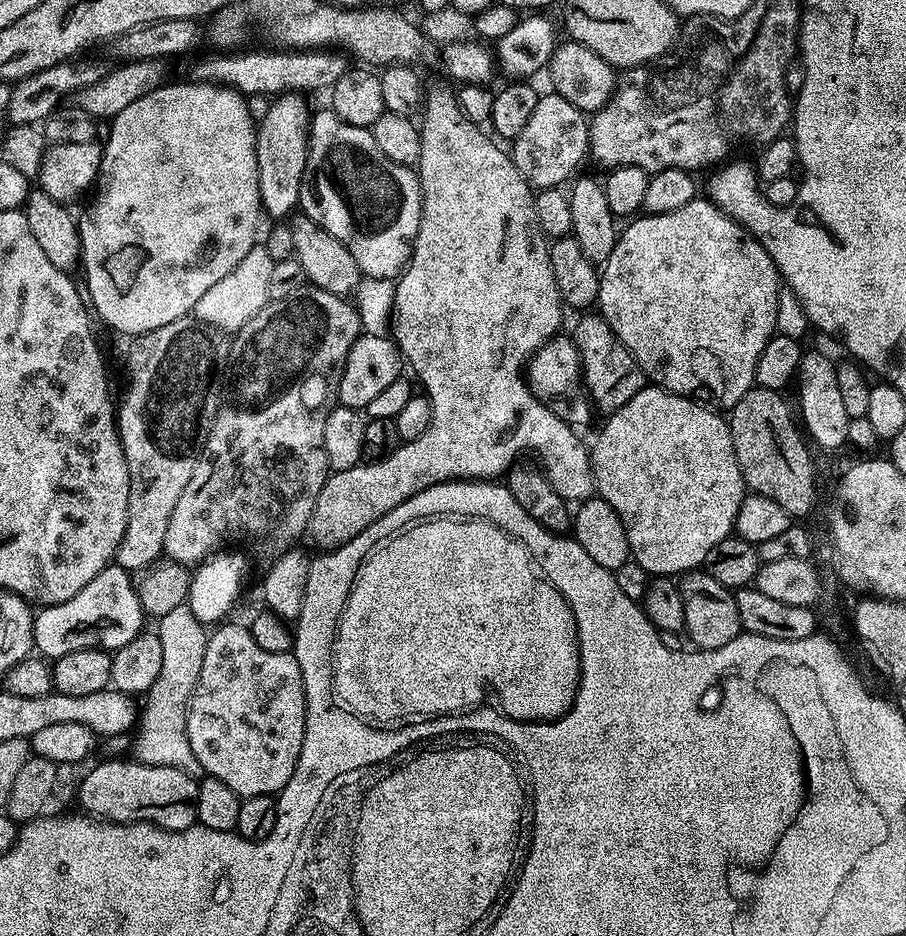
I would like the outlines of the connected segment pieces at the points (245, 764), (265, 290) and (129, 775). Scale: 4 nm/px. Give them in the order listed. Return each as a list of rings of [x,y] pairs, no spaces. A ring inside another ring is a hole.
[[[221,623],[209,635],[206,642],[206,654],[202,658],[202,674],[198,674],[198,686],[194,690],[192,701],[188,707],[186,734],[190,738],[190,750],[194,750],[194,758],[198,758],[198,762],[203,766],[207,775],[218,778],[218,782],[226,782],[226,786],[230,786],[230,790],[234,790],[234,794],[238,797],[279,794],[286,786],[286,782],[290,782],[290,778],[298,766],[298,754],[302,750],[302,738],[306,730],[306,698],[302,686],[302,670],[298,670],[298,662],[291,652],[270,654],[270,650],[262,650],[262,646],[258,646],[258,642],[254,642],[251,627],[244,625],[243,628],[240,624],[228,623]]]
[[[254,246],[246,258],[242,258],[242,262],[238,262],[238,266],[226,274],[226,278],[214,282],[214,286],[210,286],[210,290],[198,298],[194,309],[196,319],[209,329],[221,328],[227,334],[235,334],[242,326],[246,326],[246,322],[250,322],[250,318],[254,318],[254,314],[258,314],[258,310],[262,310],[262,306],[268,304],[270,274],[275,265],[276,261],[270,258],[264,247]]]
[[[124,758],[107,759],[97,768],[90,769],[80,784],[80,804],[85,813],[113,824],[155,824],[167,832],[186,830],[197,823],[198,784],[193,777],[170,766],[150,766],[139,762],[127,764]]]

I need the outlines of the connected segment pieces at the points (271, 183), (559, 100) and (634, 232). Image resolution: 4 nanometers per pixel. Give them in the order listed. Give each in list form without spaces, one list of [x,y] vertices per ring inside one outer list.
[[[286,92],[283,93],[275,99],[271,101],[272,104],[268,109],[264,112],[264,117],[259,117],[258,127],[256,129],[256,153],[258,154],[258,182],[260,183],[260,206],[261,209],[265,213],[268,212],[270,215],[276,219],[276,222],[280,222],[280,220],[285,216],[285,218],[291,217],[293,213],[297,211],[296,203],[300,200],[300,188],[302,189],[302,185],[304,184],[304,171],[306,170],[306,162],[308,161],[308,128],[312,124],[312,117],[314,115],[313,109],[308,109],[308,100],[309,97],[307,95],[301,94],[299,92]]]
[[[554,91],[547,95],[537,99],[534,114],[530,114],[526,126],[522,126],[520,135],[510,148],[514,166],[536,190],[567,185],[577,175],[576,167],[583,162],[584,156],[586,160],[590,152],[585,113]]]
[[[707,198],[691,200],[686,206],[682,206],[682,210],[670,210],[666,214],[640,214],[625,224],[628,225],[625,228],[623,225],[622,231],[617,235],[614,250],[610,250],[610,258],[604,263],[600,272],[599,315],[603,316],[610,330],[614,330],[622,346],[630,350],[630,354],[638,362],[645,377],[655,387],[665,388],[676,396],[686,396],[690,400],[715,406],[720,410],[731,410],[756,384],[758,358],[762,358],[762,350],[766,350],[766,342],[770,342],[770,338],[777,335],[776,319],[778,298],[782,291],[782,277],[776,271],[776,263],[772,261],[763,243],[753,233],[747,232],[741,224],[731,220],[721,208],[716,207]]]

